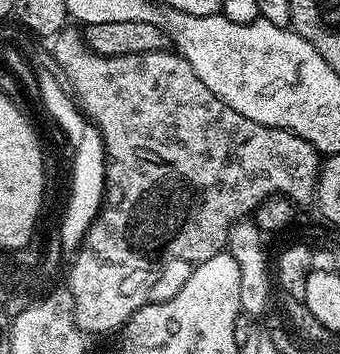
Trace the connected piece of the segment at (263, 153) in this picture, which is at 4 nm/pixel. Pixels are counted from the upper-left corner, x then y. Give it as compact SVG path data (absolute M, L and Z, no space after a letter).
M66 26L52 37L51 53L55 62L63 68L63 73L68 80L68 87L71 89L80 111L96 125L101 135L101 141L105 147L105 194L101 211L97 213L93 225L85 232L85 237L81 240L84 252L81 252L77 267L73 269L71 285L72 289L76 289L75 294L78 299L80 331L86 334L92 334L92 332L116 333L121 325L130 320L149 300L151 282L157 277L157 269L166 260L183 258L200 262L226 251L229 229L238 220L246 219L250 214L256 212L257 207L272 196L285 196L298 206L312 205L317 194L317 175L321 173L323 156L315 146L311 146L311 142L291 134L287 129L272 128L263 126L259 122L253 122L251 118L245 118L243 114L239 114L231 106L227 106L219 98L215 98L215 94L211 94L211 90L207 90L207 86L203 86L203 82L199 82L199 74L195 74L192 66L177 55L176 51L100 56L89 49L84 35L76 27L73 27L74 29L72 27Z

